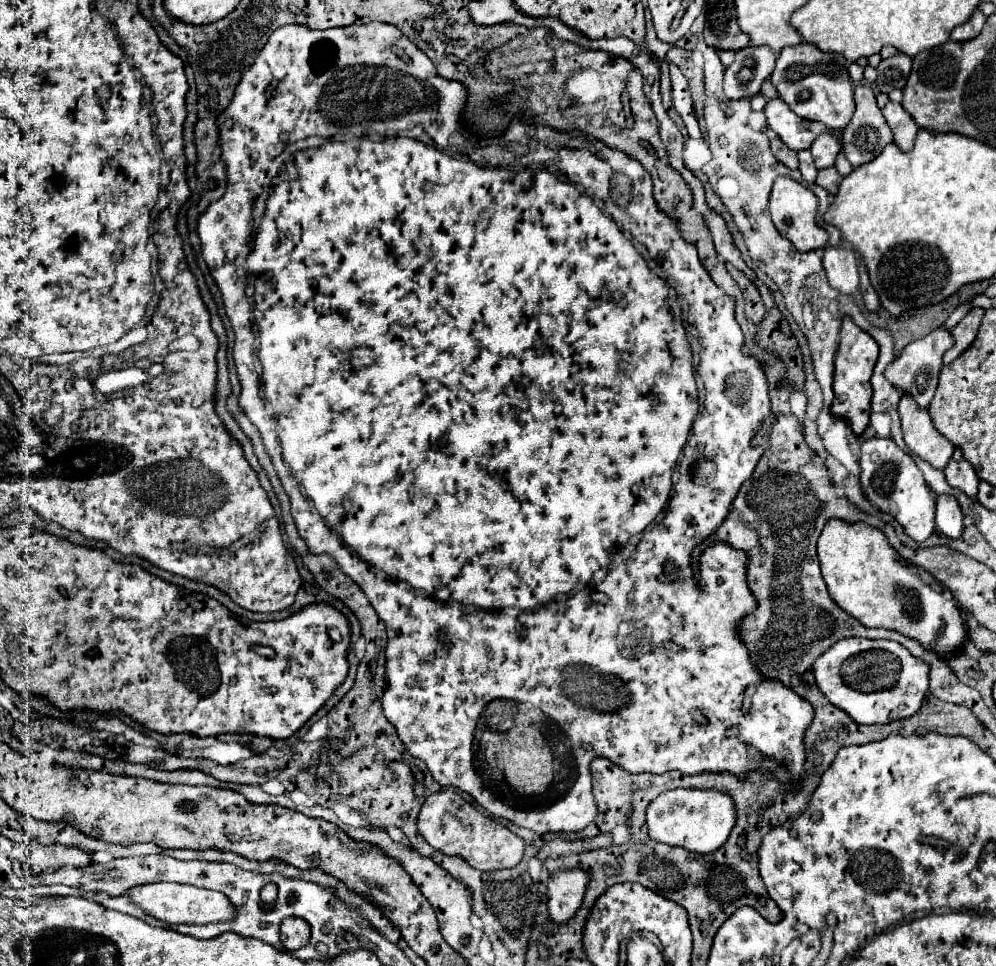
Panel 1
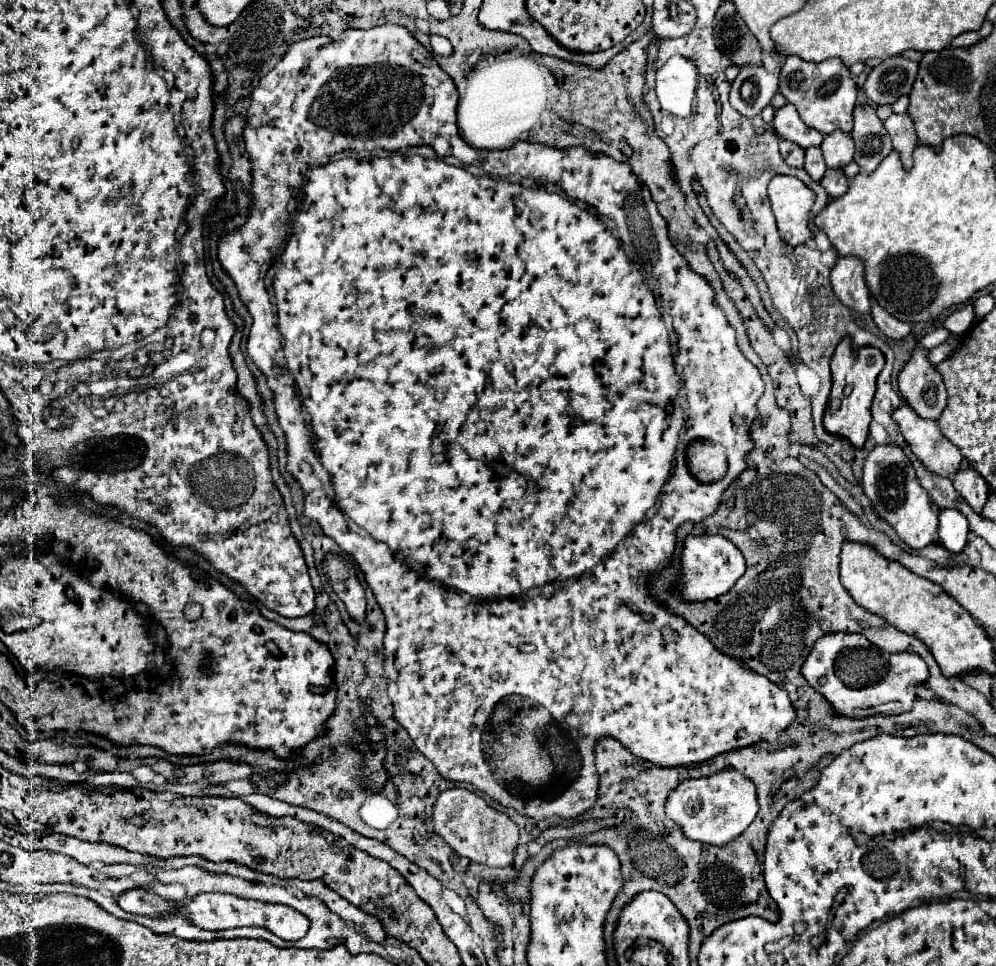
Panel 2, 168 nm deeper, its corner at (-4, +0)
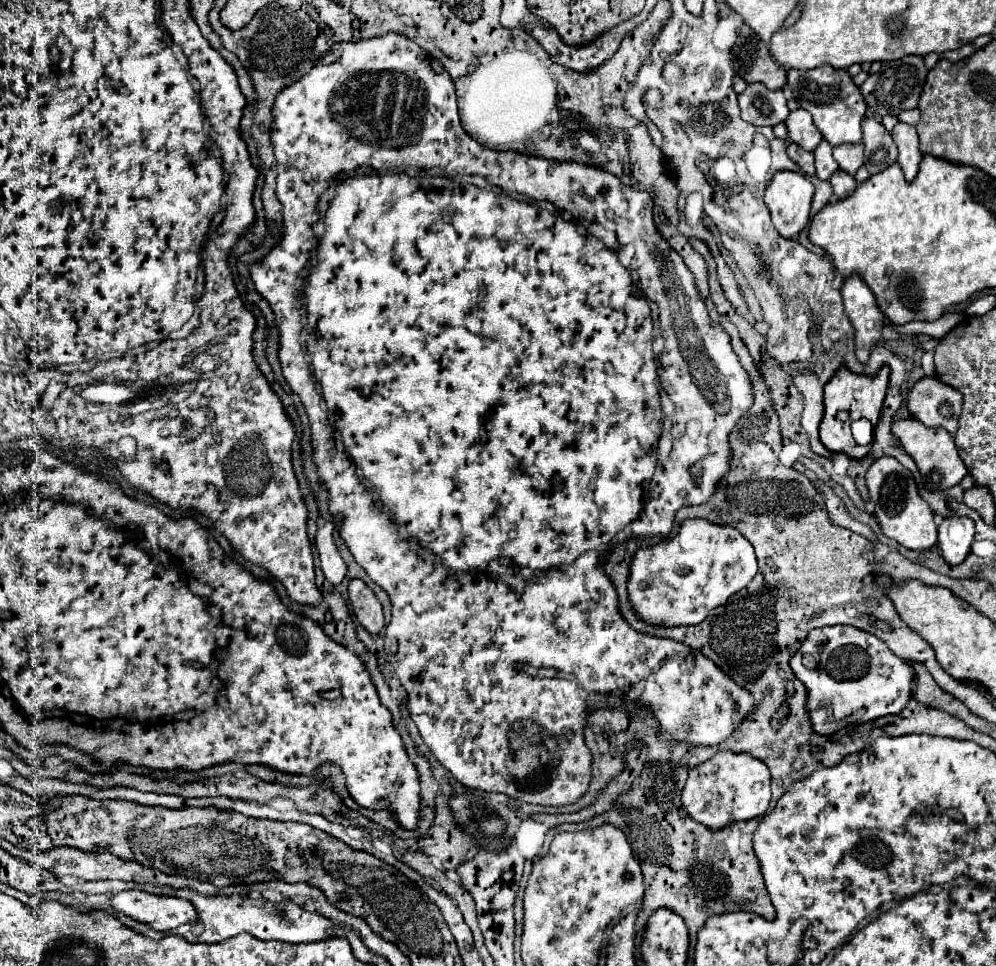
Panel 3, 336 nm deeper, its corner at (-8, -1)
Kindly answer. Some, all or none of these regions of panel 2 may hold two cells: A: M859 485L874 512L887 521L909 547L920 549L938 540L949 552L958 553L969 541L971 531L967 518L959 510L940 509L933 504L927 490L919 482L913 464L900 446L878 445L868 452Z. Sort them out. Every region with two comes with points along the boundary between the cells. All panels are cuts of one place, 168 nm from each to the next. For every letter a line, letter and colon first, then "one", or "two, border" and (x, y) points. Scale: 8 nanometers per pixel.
A: two, border (940, 509), (937, 514), (937, 539)

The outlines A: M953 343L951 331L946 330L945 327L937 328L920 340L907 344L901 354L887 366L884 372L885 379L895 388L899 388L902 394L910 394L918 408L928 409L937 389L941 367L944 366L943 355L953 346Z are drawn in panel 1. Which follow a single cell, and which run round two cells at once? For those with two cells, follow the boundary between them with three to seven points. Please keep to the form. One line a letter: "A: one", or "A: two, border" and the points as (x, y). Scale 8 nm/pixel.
A: one

